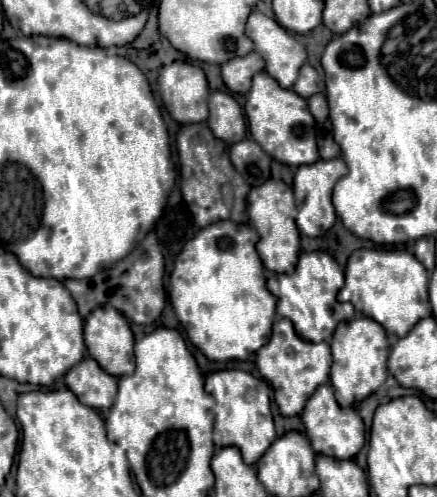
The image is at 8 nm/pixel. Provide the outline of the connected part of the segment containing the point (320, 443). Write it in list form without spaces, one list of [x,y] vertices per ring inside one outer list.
[[[330,383],[320,385],[310,397],[310,401],[306,401],[306,407],[302,411],[302,423],[314,451],[320,455],[338,457],[338,459],[354,459],[366,441],[362,419],[353,408],[338,405]]]

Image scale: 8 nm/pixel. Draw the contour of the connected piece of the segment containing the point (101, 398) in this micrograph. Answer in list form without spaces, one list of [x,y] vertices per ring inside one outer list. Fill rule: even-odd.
[[[86,357],[66,373],[68,389],[92,409],[108,409],[118,391],[118,379],[104,373],[100,365]]]

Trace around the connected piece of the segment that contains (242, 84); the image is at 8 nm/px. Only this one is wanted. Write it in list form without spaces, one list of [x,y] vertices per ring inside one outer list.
[[[256,51],[246,57],[234,57],[222,65],[222,79],[232,93],[248,93],[254,73],[264,69],[262,57]]]

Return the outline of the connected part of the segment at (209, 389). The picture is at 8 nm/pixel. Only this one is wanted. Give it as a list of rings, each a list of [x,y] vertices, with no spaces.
[[[238,369],[211,373],[204,373],[200,370],[200,373],[204,377],[204,391],[216,399],[216,407],[214,407],[214,418],[216,413],[214,445],[216,445],[216,449],[234,445],[240,449],[240,453],[248,465],[258,463],[258,457],[262,457],[262,453],[266,453],[266,449],[276,439],[274,421],[272,421],[272,413],[270,413],[268,383],[264,379],[256,379],[250,373],[238,371]]]

